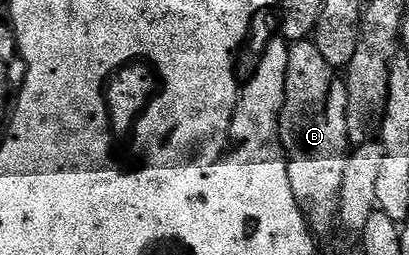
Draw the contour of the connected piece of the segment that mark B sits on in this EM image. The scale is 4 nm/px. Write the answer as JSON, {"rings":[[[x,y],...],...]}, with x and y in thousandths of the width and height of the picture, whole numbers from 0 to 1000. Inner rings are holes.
{"rings":[[[765,157],[721,161],[707,180],[709,212],[704,216],[704,278],[699,282],[699,337],[694,341],[694,404],[689,439],[680,451],[680,545],[689,557],[689,580],[704,620],[699,651],[704,655],[704,702],[714,718],[714,749],[738,812],[738,839],[746,843],[758,875],[758,894],[780,933],[797,929],[814,898],[822,898],[826,863],[826,769],[831,765],[831,725],[841,718],[841,655],[846,651],[846,608],[851,596],[851,482],[846,478],[846,322],[822,306],[819,271],[792,235],[792,216],[773,200]]]}

